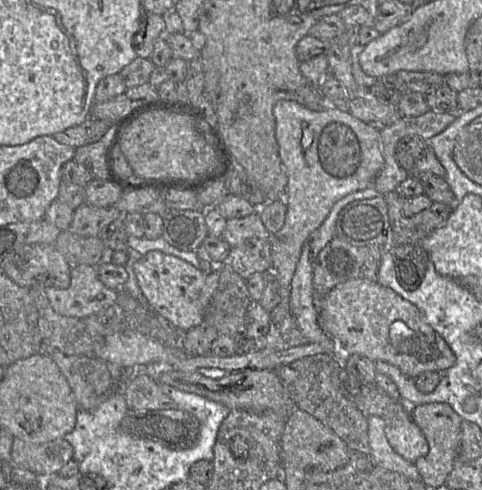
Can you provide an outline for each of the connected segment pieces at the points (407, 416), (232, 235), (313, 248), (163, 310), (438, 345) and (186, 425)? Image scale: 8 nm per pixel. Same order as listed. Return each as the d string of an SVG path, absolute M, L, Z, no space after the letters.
M377 385L361 386L362 403L356 406L366 416L379 416L386 423L385 434L391 447L414 464L429 452L428 442L413 421L410 406L390 398Z
M257 209L257 212L243 218L227 219L221 237L230 247L234 247L247 238L257 237L270 240L271 235L263 224Z
M370 186L364 190L359 190L346 195L333 205L326 219L306 241L306 245L309 246L309 252L313 257L313 269L319 252L336 235L336 222L340 211L351 202L361 199L373 198L380 195L380 193L378 193L372 186Z
M152 250L133 265L139 288L148 305L171 322L187 331L205 320L205 313L218 286L219 273L205 273L176 256Z
M351 279L319 297L318 323L346 354L387 362L413 379L425 372L444 373L456 363L450 346L425 321L420 310L377 281Z
M128 409L120 423L120 431L135 439L151 440L170 450L182 451L196 445L200 422L181 409Z

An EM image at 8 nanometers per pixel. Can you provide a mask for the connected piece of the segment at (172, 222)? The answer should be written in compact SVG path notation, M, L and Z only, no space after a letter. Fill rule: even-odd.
M173 210L163 219L162 237L178 250L196 252L208 235L205 212Z

